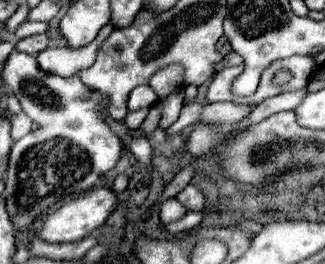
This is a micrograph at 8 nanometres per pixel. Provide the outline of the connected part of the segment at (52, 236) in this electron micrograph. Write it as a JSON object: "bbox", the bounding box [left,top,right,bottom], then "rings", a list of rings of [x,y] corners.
{"bbox":[38,189,116,243],"rings":[[[90,189],[50,213],[44,219],[38,237],[48,243],[72,243],[84,239],[106,221],[114,205],[116,199],[110,189]]]}

